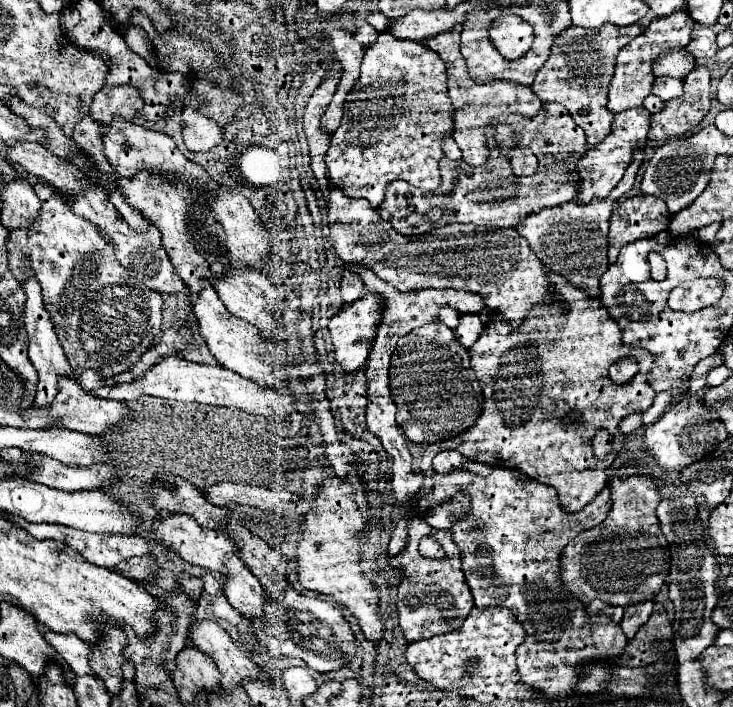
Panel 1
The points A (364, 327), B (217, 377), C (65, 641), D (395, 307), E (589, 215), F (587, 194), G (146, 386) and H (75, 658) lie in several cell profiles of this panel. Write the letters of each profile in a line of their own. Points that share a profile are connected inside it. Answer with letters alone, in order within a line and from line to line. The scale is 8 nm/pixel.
A
B G
C H
D
E
F

